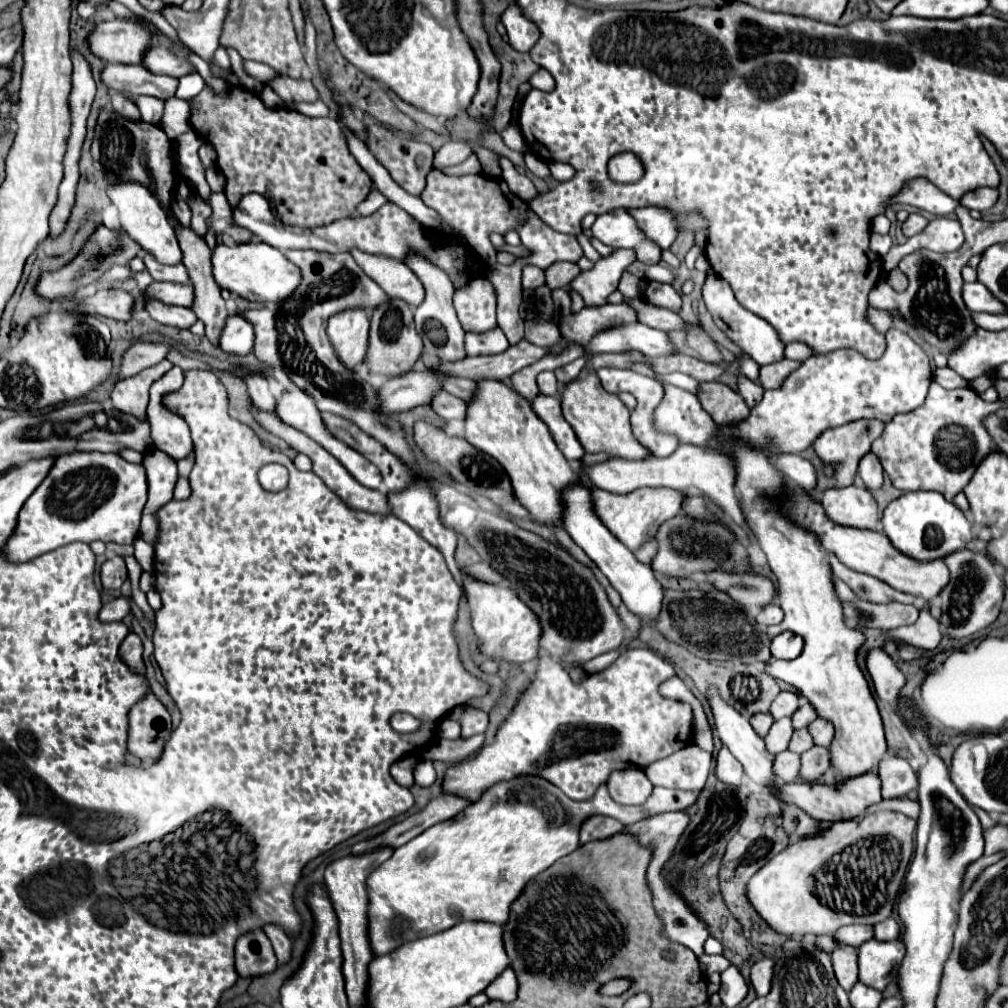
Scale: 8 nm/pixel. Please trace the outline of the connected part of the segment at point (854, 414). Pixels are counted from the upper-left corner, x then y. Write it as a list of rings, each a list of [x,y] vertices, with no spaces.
[[[891,328],[885,340],[887,350],[879,360],[863,360],[857,350],[835,350],[803,360],[801,366],[783,380],[781,388],[765,390],[749,418],[733,426],[731,434],[757,446],[773,446],[779,452],[795,454],[809,448],[813,440],[829,428],[861,418],[889,422],[895,414],[921,406],[933,380],[927,354],[899,328]]]

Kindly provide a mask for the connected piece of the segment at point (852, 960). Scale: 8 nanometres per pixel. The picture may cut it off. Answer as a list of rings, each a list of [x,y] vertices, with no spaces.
[[[837,946],[831,952],[837,982],[849,992],[857,982],[857,950],[851,946]]]

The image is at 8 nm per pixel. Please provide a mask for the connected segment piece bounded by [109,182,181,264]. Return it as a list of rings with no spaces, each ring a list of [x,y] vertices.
[[[115,184],[109,186],[109,198],[121,212],[121,224],[131,240],[137,240],[143,252],[149,252],[159,264],[181,264],[181,246],[175,236],[175,228],[171,226],[167,214],[159,206],[153,192],[141,184]]]

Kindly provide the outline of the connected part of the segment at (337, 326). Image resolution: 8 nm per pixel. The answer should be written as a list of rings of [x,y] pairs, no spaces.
[[[345,310],[329,318],[327,336],[345,368],[355,370],[367,352],[369,318],[365,310]]]

